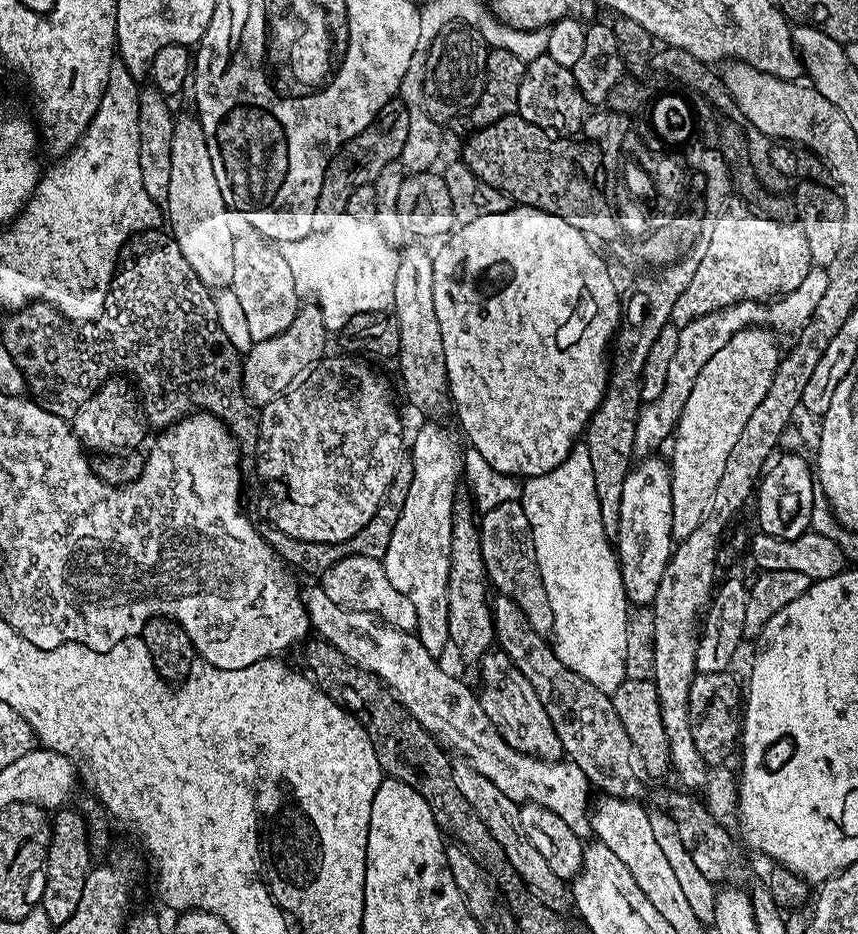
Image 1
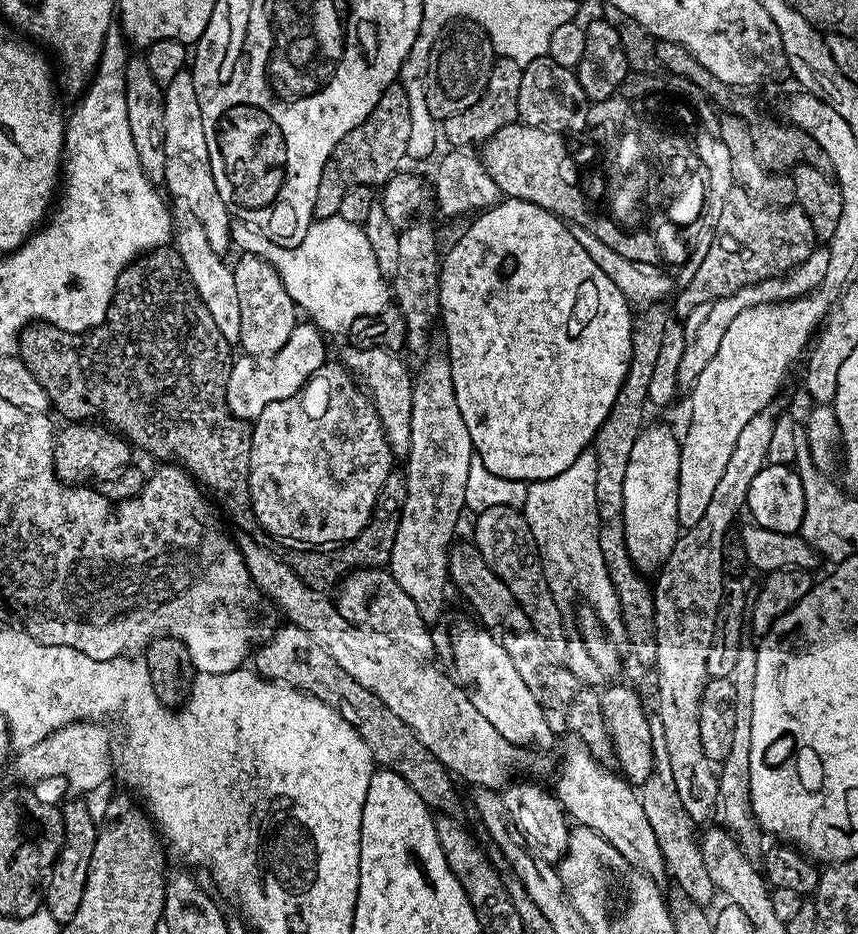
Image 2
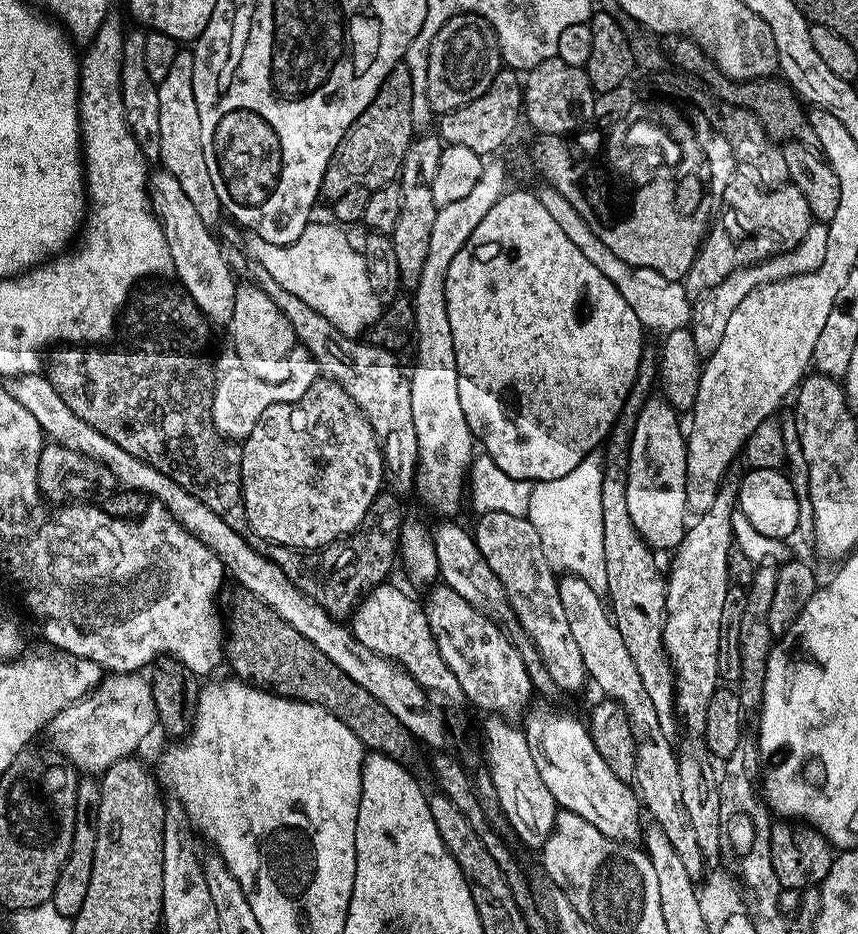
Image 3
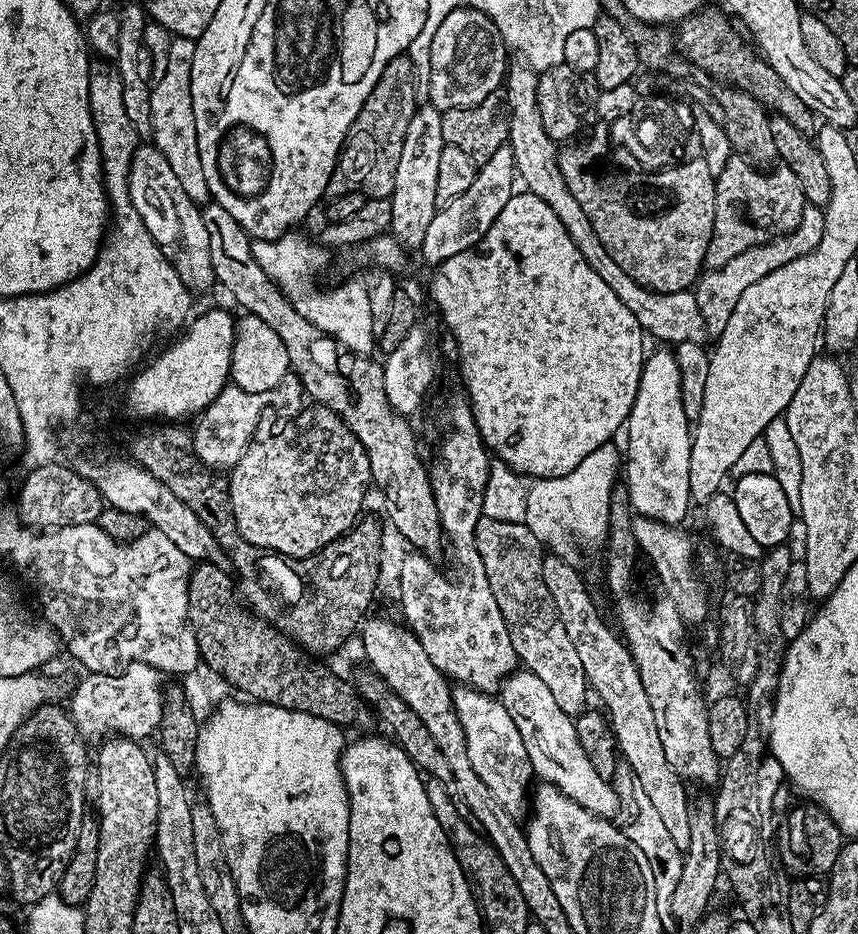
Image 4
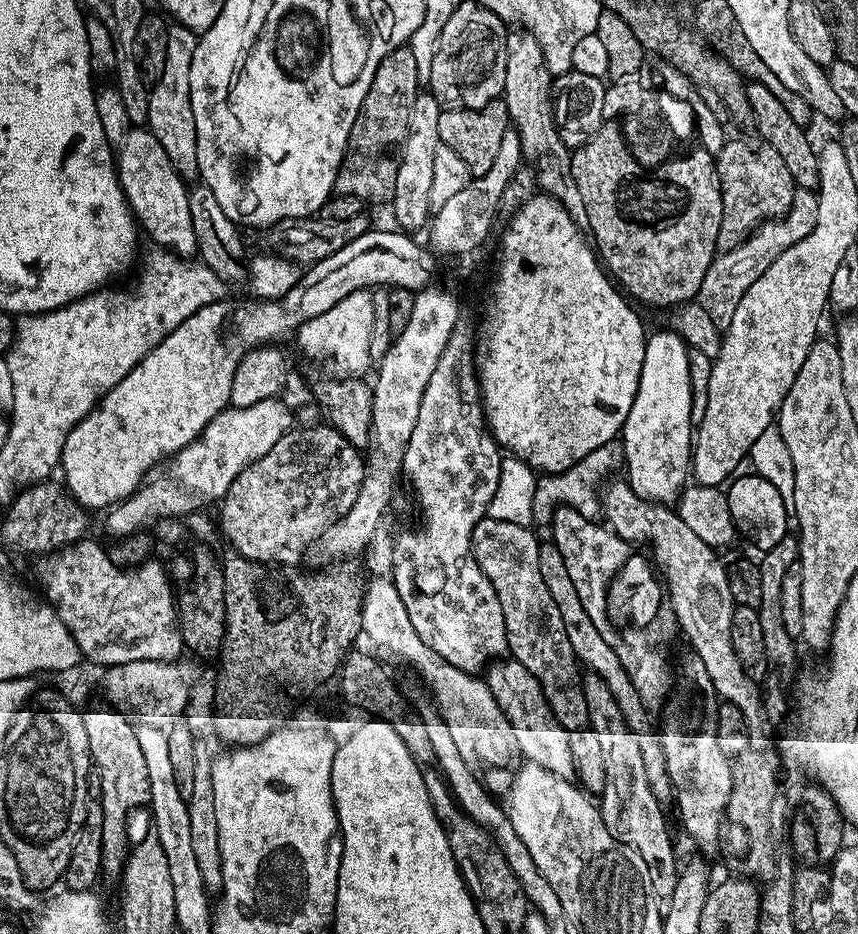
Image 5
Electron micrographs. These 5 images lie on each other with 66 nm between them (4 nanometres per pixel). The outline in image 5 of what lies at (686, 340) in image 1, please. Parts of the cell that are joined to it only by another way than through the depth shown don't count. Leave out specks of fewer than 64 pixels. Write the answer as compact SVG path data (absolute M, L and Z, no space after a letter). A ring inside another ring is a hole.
M797 188L792 199L792 208L784 216L778 220L765 220L738 246L734 246L728 252L720 252L712 261L710 270L706 270L706 278L702 278L698 303L702 306L702 310L706 310L706 314L710 314L714 326L718 326L722 330L728 328L730 318L734 318L734 310L738 310L738 302L742 302L742 294L746 294L746 290L750 290L750 286L754 286L754 282L758 282L758 278L762 274L766 274L767 268L774 263L774 258L778 258L778 254L786 254L786 250L790 250L790 246L794 246L794 242L806 238L806 234L810 234L814 230L814 222L818 222L816 197L817 193L813 189Z

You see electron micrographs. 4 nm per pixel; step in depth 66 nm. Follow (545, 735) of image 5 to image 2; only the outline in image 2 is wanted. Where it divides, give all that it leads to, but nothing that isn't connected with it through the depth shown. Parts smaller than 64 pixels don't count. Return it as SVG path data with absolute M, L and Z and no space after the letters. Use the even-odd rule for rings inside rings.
M579 738L569 739L564 748L564 765L556 780L554 795L564 808L565 813L577 825L597 832L626 862L645 872L654 881L663 881L666 865L662 850L658 850L658 838L650 827L650 818L642 811L639 791L624 779L623 775L611 772L608 766L592 756L587 745Z

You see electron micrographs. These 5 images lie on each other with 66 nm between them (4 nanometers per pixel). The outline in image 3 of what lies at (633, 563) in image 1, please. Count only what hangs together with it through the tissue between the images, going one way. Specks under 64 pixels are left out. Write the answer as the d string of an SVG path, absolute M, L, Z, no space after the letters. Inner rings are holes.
M663 398L649 399L636 419L628 455L626 502L630 505L630 518L634 522L634 530L638 530L641 539L653 550L659 550L659 548L675 550L682 542L686 531L684 516L689 515L686 502L686 450L688 446L682 428L680 432L679 419L681 420L681 417L676 409L671 408L667 400Z

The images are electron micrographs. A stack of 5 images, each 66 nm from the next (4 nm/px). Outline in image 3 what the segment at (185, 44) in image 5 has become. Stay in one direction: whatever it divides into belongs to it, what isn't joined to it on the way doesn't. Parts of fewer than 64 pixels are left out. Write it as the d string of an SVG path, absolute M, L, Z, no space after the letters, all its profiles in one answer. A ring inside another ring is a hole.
M177 50L170 71L156 89L158 127L162 133L159 163L163 171L178 178L186 198L190 198L194 210L198 210L198 218L202 218L202 222L210 226L219 225L222 209L218 202L218 193L214 190L214 182L210 178L210 170L206 167L206 150L202 150L202 121L198 119L198 102L194 102L194 58L191 51Z

